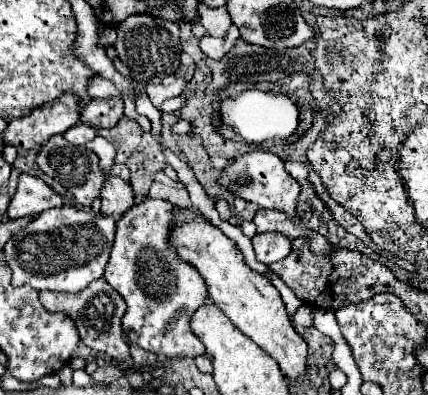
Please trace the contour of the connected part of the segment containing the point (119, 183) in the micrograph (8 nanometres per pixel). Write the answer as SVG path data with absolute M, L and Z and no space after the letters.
M104 176L106 184L102 188L102 214L108 216L122 216L134 206L134 192L128 182L114 176Z

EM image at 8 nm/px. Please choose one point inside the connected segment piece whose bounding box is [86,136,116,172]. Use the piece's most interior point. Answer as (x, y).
(105, 150)

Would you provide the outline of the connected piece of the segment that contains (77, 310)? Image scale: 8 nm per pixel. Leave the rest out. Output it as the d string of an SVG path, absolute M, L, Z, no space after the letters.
M104 278L92 282L86 290L76 292L76 294L56 294L56 292L44 290L44 292L40 292L40 302L50 312L68 314L80 332L80 340L88 348L92 348L94 352L100 352L100 354L108 354L110 358L118 360L118 368L124 374L128 374L132 370L132 358L128 352L128 344L122 338L122 326L120 326L120 318L124 316L126 302L108 282L104 282Z

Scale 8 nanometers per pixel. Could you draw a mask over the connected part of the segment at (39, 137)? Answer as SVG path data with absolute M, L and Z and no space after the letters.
M62 94L54 102L42 104L24 118L8 122L2 132L4 144L24 150L38 150L56 134L64 134L80 118L80 100L74 94Z

